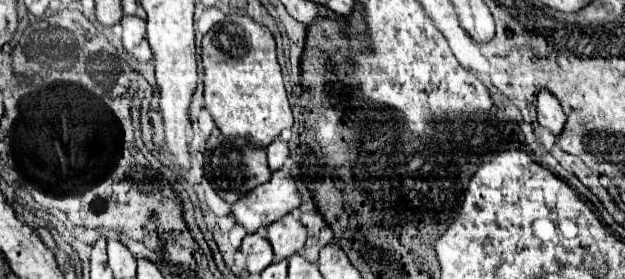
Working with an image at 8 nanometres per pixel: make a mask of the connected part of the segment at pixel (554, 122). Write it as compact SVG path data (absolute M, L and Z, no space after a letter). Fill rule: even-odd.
M540 91L538 93L536 111L538 111L538 123L544 129L548 129L550 133L554 133L556 137L564 131L566 113L564 113L560 101L552 93L548 93L548 91Z

